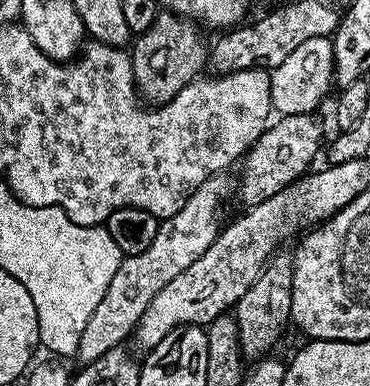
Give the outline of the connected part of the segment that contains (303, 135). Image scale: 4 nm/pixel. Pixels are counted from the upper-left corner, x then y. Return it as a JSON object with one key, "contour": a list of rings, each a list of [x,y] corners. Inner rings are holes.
{"contour":[[[314,113],[288,114],[272,121],[242,159],[243,175],[237,178],[237,198],[250,208],[269,200],[277,192],[308,173],[311,161],[323,142],[323,126]]]}

